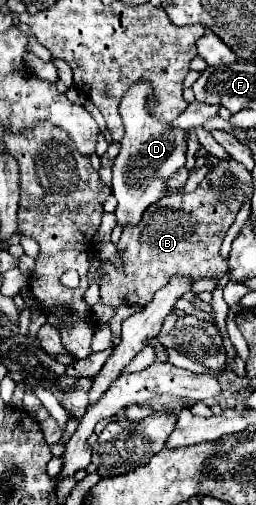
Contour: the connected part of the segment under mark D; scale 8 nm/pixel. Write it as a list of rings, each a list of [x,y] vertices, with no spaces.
[[[139,81],[125,93],[121,101],[121,117],[125,125],[125,137],[121,139],[121,153],[113,161],[113,195],[117,197],[117,223],[125,227],[133,227],[141,221],[141,215],[145,213],[147,205],[159,201],[165,195],[165,177],[173,175],[179,167],[185,165],[185,131],[171,129],[167,123],[155,121],[147,109],[147,97],[153,93],[145,81]]]

